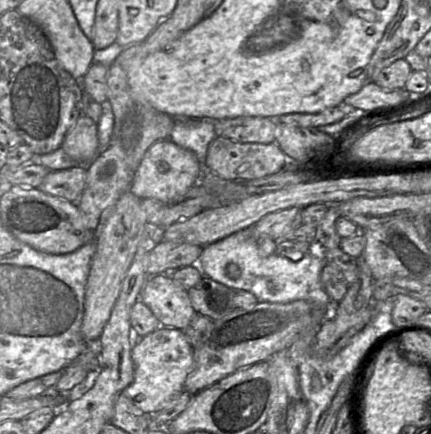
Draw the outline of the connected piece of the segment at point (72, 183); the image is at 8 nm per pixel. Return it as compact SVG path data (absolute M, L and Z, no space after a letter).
M87 165L50 172L38 186L40 190L53 196L76 202L86 184Z

